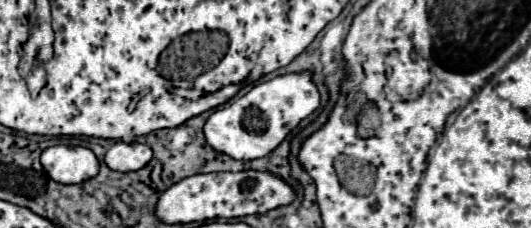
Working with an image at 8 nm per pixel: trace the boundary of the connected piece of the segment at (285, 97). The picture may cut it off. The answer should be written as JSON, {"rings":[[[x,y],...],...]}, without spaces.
{"rings":[[[312,71],[288,73],[252,87],[244,97],[218,107],[204,125],[208,145],[232,159],[252,161],[272,153],[302,119],[320,107],[320,93],[312,81]]]}

